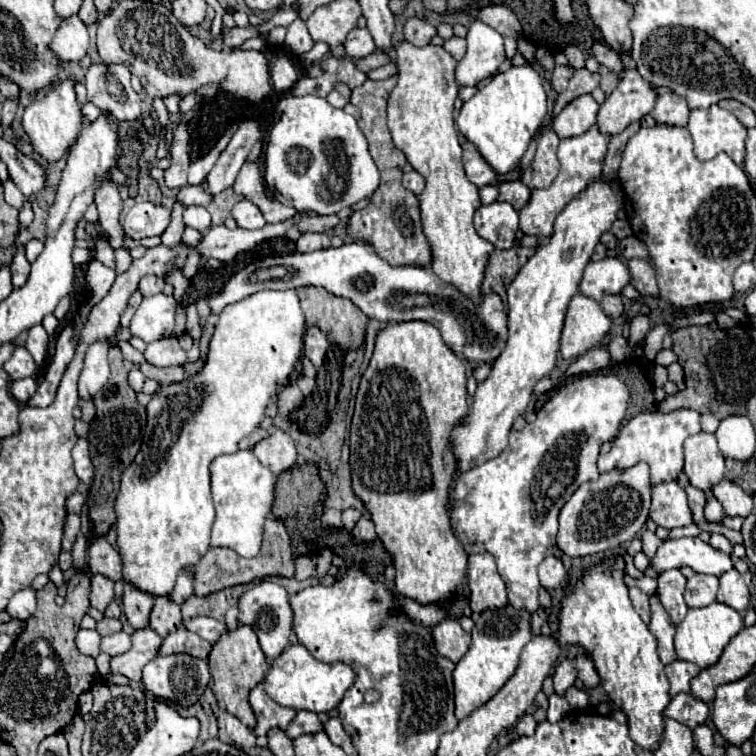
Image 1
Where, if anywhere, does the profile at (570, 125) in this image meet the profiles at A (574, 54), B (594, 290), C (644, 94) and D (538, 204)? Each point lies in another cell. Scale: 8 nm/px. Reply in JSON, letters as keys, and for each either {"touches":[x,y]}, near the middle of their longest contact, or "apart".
{"A":"apart","B":"apart","C":{"touches":[596,114]},"D":{"touches":[579,135]}}

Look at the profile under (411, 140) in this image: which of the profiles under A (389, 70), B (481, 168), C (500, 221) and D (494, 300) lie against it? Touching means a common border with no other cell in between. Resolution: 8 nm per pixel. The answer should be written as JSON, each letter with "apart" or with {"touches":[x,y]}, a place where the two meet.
{"A":{"touches":[396,68]},"B":{"touches":[464,169]},"C":{"touches":[476,230]},"D":{"touches":[457,287]}}

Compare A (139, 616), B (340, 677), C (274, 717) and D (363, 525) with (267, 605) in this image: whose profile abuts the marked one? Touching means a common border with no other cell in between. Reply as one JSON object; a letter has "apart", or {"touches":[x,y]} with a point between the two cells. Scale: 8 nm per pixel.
{"A":"apart","B":{"touches":[279,654]},"C":"apart","D":"apart"}

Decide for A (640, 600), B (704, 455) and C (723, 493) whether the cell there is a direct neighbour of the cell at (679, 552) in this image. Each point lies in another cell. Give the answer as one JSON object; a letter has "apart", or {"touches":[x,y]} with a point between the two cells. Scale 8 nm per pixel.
{"A":"apart","B":"apart","C":"apart"}

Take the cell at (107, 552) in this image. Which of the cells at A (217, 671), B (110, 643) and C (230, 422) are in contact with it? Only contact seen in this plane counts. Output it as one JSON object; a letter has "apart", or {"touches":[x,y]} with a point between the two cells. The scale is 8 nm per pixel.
{"A":"apart","B":"apart","C":{"touches":[122,562]}}

